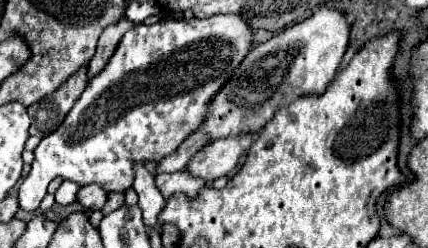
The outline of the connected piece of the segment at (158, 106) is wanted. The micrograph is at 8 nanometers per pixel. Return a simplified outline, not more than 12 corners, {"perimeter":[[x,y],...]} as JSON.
{"perimeter":[[240,16],[128,30],[42,138],[18,202],[62,176],[132,186],[252,48]]}

